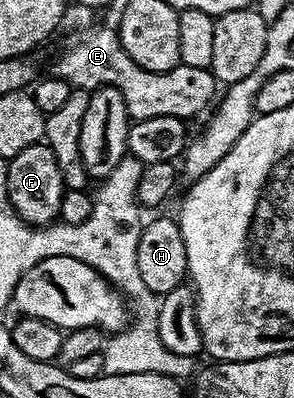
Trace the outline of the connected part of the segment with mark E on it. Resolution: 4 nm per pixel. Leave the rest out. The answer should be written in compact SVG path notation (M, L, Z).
M114 27L91 28L88 32L81 33L56 58L53 72L54 75L59 76L61 79L68 80L72 88L86 88L88 90L116 88L121 90L121 98L125 98L127 115L132 121L144 120L145 118L181 118L184 122L187 122L190 121L190 116L205 111L207 103L211 99L213 99L212 101L216 99L215 88L217 89L217 81L210 68L185 66L179 63L176 68L168 72L145 70L141 66L137 66L137 62L133 62L133 58L129 58L129 54L125 54L125 46L121 46L118 31Z

